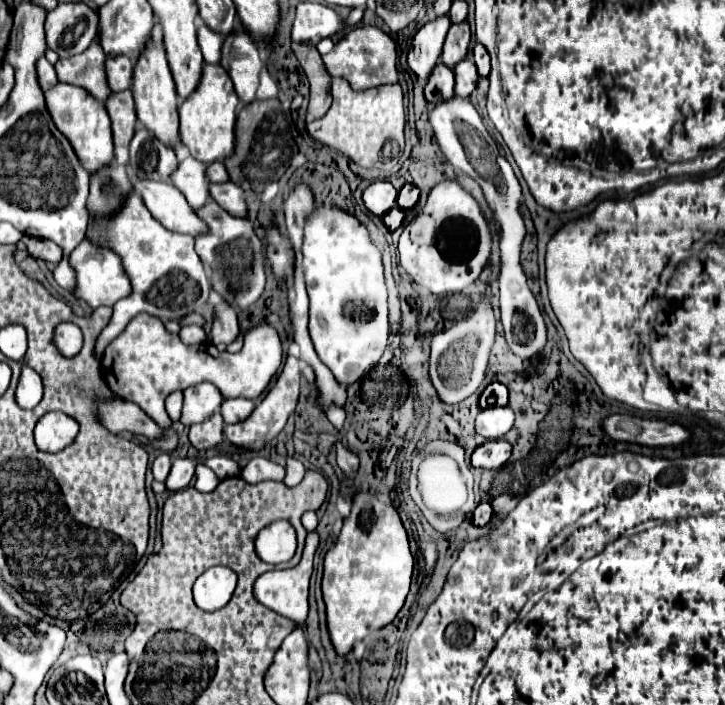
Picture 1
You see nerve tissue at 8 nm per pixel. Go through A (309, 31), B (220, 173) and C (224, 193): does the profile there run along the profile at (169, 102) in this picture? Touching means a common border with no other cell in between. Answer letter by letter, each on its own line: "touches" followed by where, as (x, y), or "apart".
A: apart
B: apart
C: apart

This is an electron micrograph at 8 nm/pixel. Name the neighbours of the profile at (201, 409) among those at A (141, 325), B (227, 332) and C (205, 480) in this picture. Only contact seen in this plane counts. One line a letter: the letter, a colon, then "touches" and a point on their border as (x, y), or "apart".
A: touches (208, 382)
B: apart
C: apart

